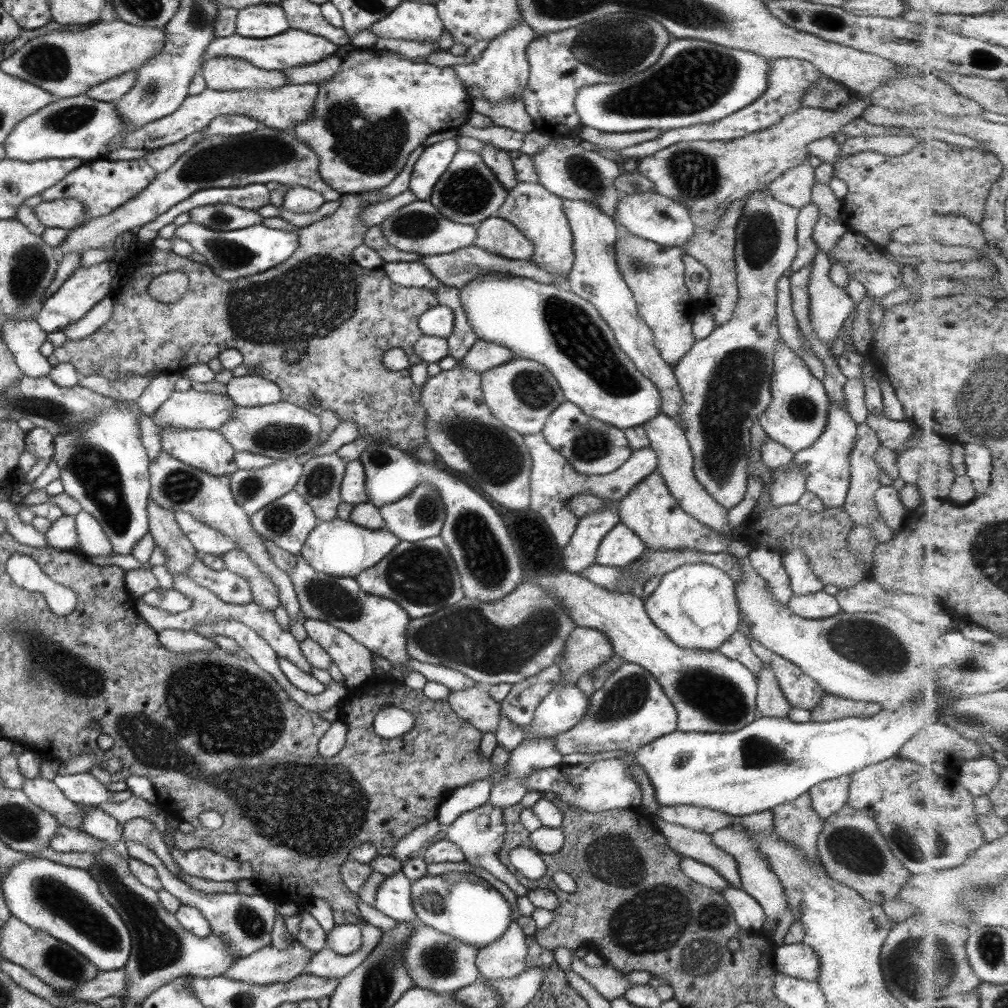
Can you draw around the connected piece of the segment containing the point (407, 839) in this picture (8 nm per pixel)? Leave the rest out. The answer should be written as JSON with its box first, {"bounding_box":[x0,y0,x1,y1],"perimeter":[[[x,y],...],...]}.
{"bounding_box":[392,818,444,864],"perimeter":[[[436,818],[425,821],[425,823],[411,830],[410,833],[405,834],[403,838],[397,840],[393,846],[392,857],[402,864],[409,858],[408,854],[411,852],[418,851],[423,845],[427,848],[431,842],[431,837],[435,833],[439,833],[439,830],[443,831],[444,826]]]}

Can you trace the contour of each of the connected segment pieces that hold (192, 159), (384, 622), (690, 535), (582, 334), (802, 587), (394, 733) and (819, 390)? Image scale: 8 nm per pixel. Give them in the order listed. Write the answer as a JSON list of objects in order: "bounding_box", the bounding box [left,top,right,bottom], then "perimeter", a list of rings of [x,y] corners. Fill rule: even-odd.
[{"bounding_box":[54,123,341,259],"perimeter":[[[257,123],[256,128],[249,133],[205,137],[181,154],[167,170],[155,175],[148,186],[131,200],[123,202],[109,214],[87,219],[83,224],[67,230],[63,242],[54,249],[54,256],[61,259],[65,253],[81,254],[81,251],[89,249],[114,250],[113,242],[118,234],[151,222],[177,202],[208,187],[232,188],[277,183],[282,186],[303,186],[319,192],[324,202],[339,200],[341,195],[321,180],[318,164],[319,158],[315,152],[293,134],[265,127],[263,123]]]},{"bounding_box":[287,555,478,692],"perimeter":[[[295,555],[295,566],[291,566],[291,572],[287,575],[289,575],[289,581],[293,585],[303,616],[306,616],[307,619],[320,620],[331,624],[336,629],[347,633],[359,644],[367,647],[367,650],[372,653],[375,652],[378,656],[389,661],[393,666],[386,673],[389,678],[401,683],[405,671],[417,671],[425,677],[426,682],[443,684],[452,692],[478,686],[471,681],[471,678],[457,670],[412,660],[405,651],[405,628],[407,628],[409,618],[407,613],[390,598],[363,592],[354,578],[332,577],[331,575],[315,572],[298,555]]]},{"bounding_box":[616,470,731,554],"perimeter":[[[657,470],[648,474],[616,504],[619,523],[631,530],[635,537],[639,537],[645,548],[651,548],[654,551],[677,550],[677,548],[685,550],[687,548],[687,550],[717,554],[725,552],[729,545],[731,537],[723,538],[679,508],[677,500],[669,494]]]},{"bounding_box":[458,272,660,431],"perimeter":[[[487,272],[459,288],[458,295],[467,323],[477,339],[503,346],[517,358],[544,366],[555,378],[565,401],[578,406],[583,415],[623,431],[643,425],[660,412],[660,395],[656,387],[621,352],[611,328],[599,316],[597,309],[566,288],[538,283],[521,276]]]},{"bounding_box":[781,547,822,595],"perimeter":[[[789,547],[789,551],[785,551],[781,555],[782,565],[789,577],[793,595],[813,594],[822,590],[821,581],[809,569],[807,557],[801,552],[799,547],[793,547],[792,549]]]},{"bounding_box":[372,706,414,739],"perimeter":[[[387,706],[377,711],[372,725],[375,735],[379,738],[392,739],[407,733],[414,725],[414,718],[406,710]]]},{"bounding_box":[757,339,830,454],"perimeter":[[[777,339],[770,381],[771,401],[757,422],[767,438],[795,454],[811,447],[827,423],[830,402],[819,380],[815,379],[800,357]]]}]

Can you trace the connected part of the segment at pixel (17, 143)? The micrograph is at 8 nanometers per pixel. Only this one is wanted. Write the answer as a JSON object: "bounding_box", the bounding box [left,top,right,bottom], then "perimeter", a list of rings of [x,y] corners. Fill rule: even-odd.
{"bounding_box":[1,94,125,163],"perimeter":[[[83,94],[47,103],[19,121],[1,145],[6,150],[7,158],[19,162],[78,158],[88,163],[99,158],[105,143],[125,128],[119,114],[115,112],[113,102],[99,102]]]}

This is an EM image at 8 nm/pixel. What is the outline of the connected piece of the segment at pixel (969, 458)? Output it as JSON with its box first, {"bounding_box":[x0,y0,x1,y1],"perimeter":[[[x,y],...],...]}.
{"bounding_box":[961,440,994,496],"perimeter":[[[969,440],[961,444],[965,450],[967,475],[973,479],[973,485],[977,489],[977,496],[987,493],[994,466],[992,451],[983,444],[976,444]]]}

